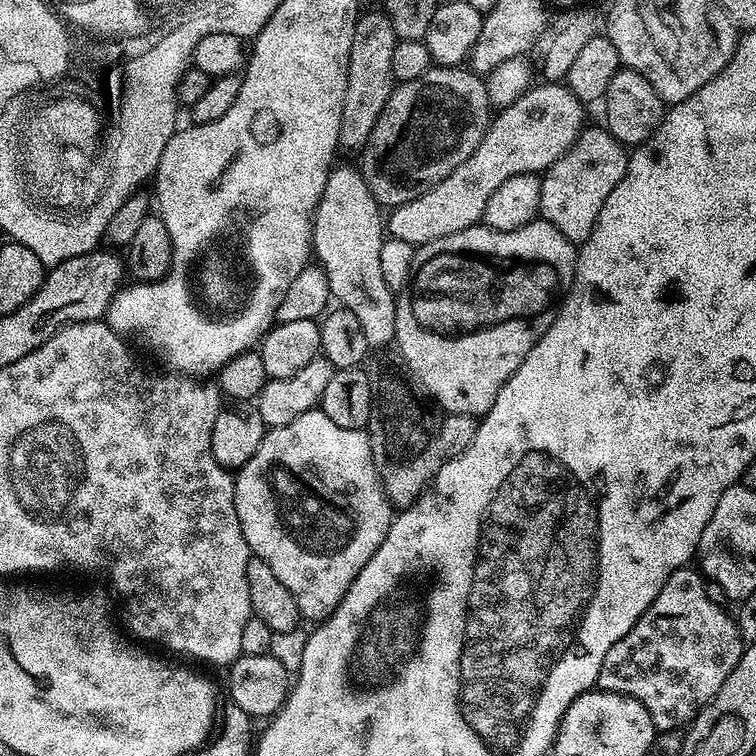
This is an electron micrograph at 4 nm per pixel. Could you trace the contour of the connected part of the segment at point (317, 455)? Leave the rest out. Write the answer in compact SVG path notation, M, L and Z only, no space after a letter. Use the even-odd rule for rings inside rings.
M319 410L307 412L294 418L294 422L290 422L286 426L268 428L262 438L262 446L258 446L258 450L254 450L254 458L250 458L250 462L243 464L235 473L234 483L236 485L238 522L242 526L242 534L248 543L249 553L266 566L270 566L270 570L274 570L274 574L278 577L278 582L282 582L282 586L286 586L286 590L290 590L290 594L294 594L294 602L298 602L298 610L305 621L319 622L325 620L330 614L334 614L334 610L342 602L346 590L350 590L354 578L358 578L362 566L366 566L366 562L370 562L374 550L378 550L378 546L382 546L394 519L392 503L386 498L374 470L367 431L346 430L346 426L338 426L335 422L330 422L330 418L326 418L326 414Z

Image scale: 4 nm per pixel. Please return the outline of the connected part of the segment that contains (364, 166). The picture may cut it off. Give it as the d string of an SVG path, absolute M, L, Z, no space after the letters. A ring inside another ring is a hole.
M433 66L418 78L397 83L382 114L378 114L374 122L374 130L370 130L364 147L358 153L358 171L376 203L385 209L394 209L429 192L435 184L442 182L442 178L446 178L446 174L462 166L462 162L478 150L478 142L482 142L486 134L490 123L488 111L490 105L485 77L468 66Z

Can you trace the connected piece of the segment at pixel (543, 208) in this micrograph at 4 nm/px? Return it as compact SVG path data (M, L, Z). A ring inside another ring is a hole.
M585 127L581 131L580 137L564 151L562 158L555 160L548 167L547 172L540 176L539 215L550 221L573 244L577 246L583 244L586 238L590 238L590 230L598 218L598 210L602 210L602 202L606 202L610 190L614 190L614 186L618 186L618 182L622 182L622 178L626 174L628 158L629 153L626 151L625 145L614 139L607 127Z

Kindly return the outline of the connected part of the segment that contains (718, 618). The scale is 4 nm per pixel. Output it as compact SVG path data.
M685 566L674 570L670 578L658 590L658 598L638 618L638 622L602 658L602 670L596 679L596 688L605 692L621 692L623 696L633 696L650 714L654 726L661 732L675 728L683 729L695 720L700 709L706 707L722 690L722 682L730 678L730 670L738 666L746 641L740 636L735 619L728 616L723 607L706 596L705 577L695 567Z

